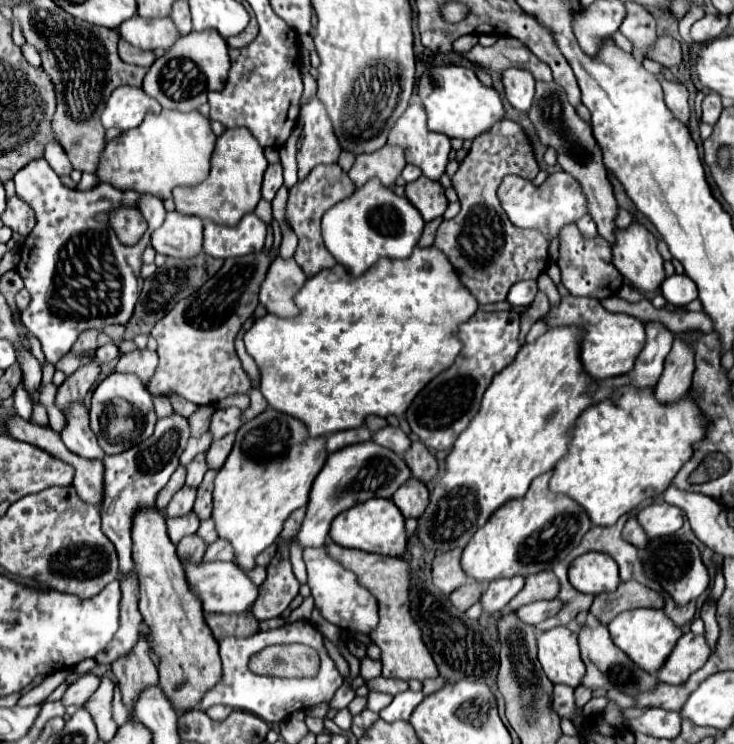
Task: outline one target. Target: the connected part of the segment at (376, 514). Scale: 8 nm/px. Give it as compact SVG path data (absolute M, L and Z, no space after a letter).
M374 497L368 499L360 505L354 505L352 509L340 513L332 521L330 529L330 539L338 543L340 547L350 547L350 549L360 549L366 553L378 553L378 555L392 555L400 557L406 549L406 531L404 531L404 517L400 509L390 499Z

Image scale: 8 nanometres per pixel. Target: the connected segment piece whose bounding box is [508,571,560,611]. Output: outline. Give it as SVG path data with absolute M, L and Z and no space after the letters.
M552 571L536 573L536 577L528 577L526 579L526 585L508 603L508 609L516 611L522 605L528 605L528 603L534 603L534 601L540 601L540 599L554 599L558 589L560 589L560 583L556 581L556 575Z

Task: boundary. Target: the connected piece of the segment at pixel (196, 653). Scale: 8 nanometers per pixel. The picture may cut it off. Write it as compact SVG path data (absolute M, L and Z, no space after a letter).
M142 507L132 519L132 557L140 581L140 613L152 629L152 645L156 645L156 655L160 657L160 687L178 713L184 713L200 703L208 687L216 685L222 663L218 641L206 623L202 603L186 581L176 545L166 531L166 519L156 507Z

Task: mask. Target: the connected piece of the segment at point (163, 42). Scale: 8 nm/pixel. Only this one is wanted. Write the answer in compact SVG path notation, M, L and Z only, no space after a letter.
M134 15L118 27L118 33L130 45L138 49L148 49L148 51L170 49L178 39L176 27L168 17L156 19L156 21L144 21L142 17Z

